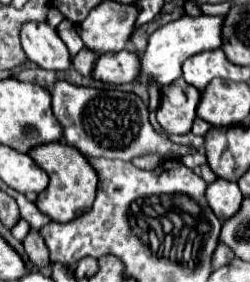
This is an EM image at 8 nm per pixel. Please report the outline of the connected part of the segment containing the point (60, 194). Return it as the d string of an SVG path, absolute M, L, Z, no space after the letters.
M51 142L37 146L29 152L29 156L33 156L33 160L49 174L47 190L41 192L35 200L43 214L47 214L55 222L69 222L73 218L79 218L81 214L85 214L85 210L89 210L89 206L93 206L99 178L93 166L89 166L89 160L79 150L73 150L73 146L65 142Z

